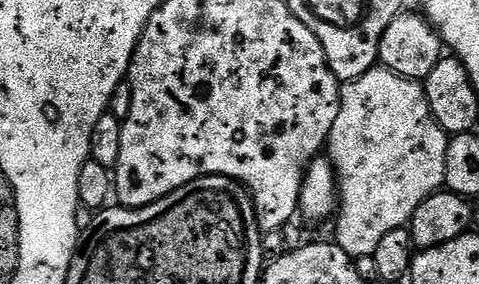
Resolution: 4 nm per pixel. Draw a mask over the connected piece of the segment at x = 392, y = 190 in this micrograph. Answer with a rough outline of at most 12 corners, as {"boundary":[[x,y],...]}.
{"boundary":[[418,81],[342,83],[335,242],[373,256],[442,191],[450,137]]}

